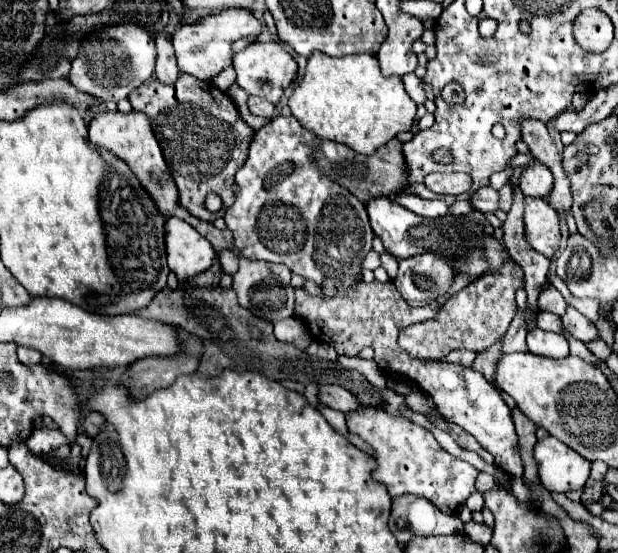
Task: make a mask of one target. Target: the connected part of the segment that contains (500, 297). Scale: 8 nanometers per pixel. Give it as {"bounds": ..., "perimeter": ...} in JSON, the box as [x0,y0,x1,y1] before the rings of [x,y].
{"bounds":[399,256,525,358],"perimeter":[[[509,256],[499,270],[491,270],[469,282],[461,292],[453,294],[431,322],[409,326],[399,336],[399,346],[415,358],[443,358],[453,350],[471,350],[475,354],[503,340],[513,316],[517,314],[515,292],[525,286],[523,268]]]}

